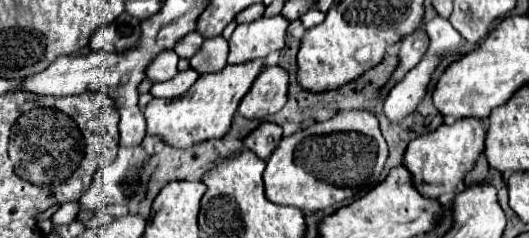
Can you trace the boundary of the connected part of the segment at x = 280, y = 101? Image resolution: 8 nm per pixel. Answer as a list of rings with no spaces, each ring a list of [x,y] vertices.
[[[268,65],[252,83],[252,91],[240,103],[240,115],[248,119],[260,119],[276,113],[286,105],[288,99],[288,73],[278,65]]]

